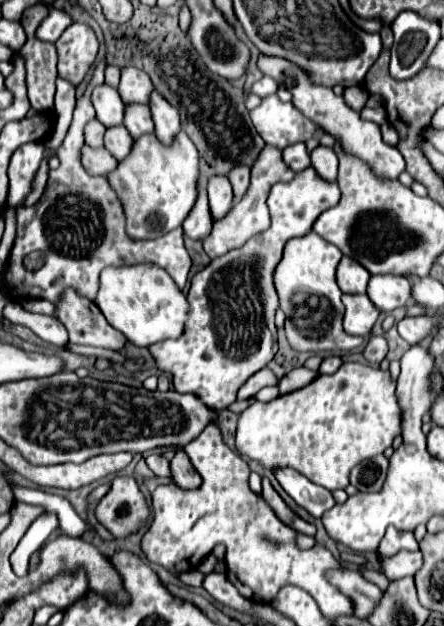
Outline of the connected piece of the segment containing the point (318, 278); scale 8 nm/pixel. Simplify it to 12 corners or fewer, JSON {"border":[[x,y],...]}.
{"border":[[309,232],[273,272],[297,352],[349,352],[341,250]]}

